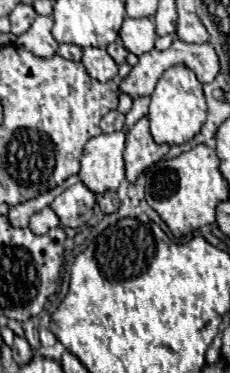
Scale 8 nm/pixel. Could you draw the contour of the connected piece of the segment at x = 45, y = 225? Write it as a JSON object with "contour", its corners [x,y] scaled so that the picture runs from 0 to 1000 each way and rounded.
{"contour":[[[191,555],[183,566],[165,566],[165,571],[148,571],[130,582],[130,614],[157,630],[183,630],[183,625],[200,625],[226,609],[252,609],[252,603],[261,603],[261,587],[252,587],[252,576],[217,555]]]}

